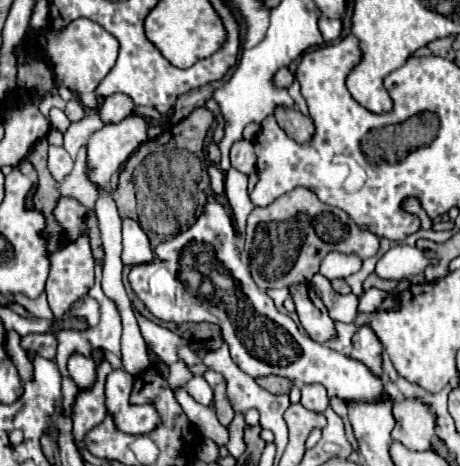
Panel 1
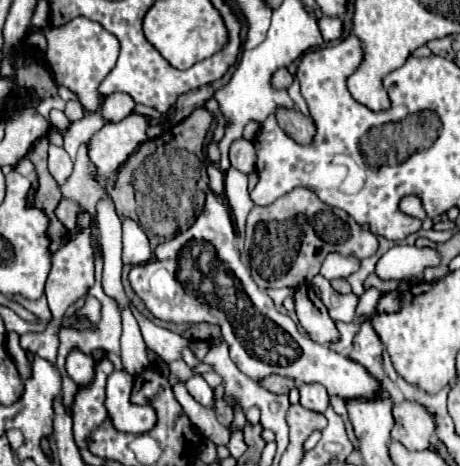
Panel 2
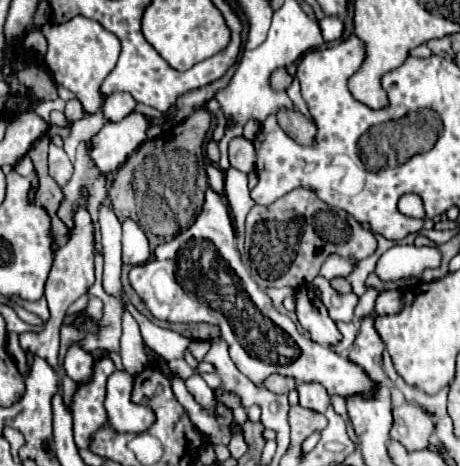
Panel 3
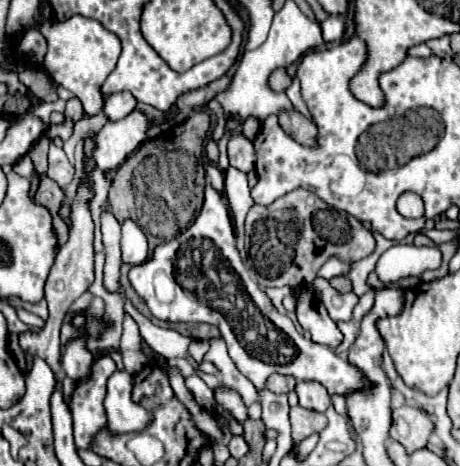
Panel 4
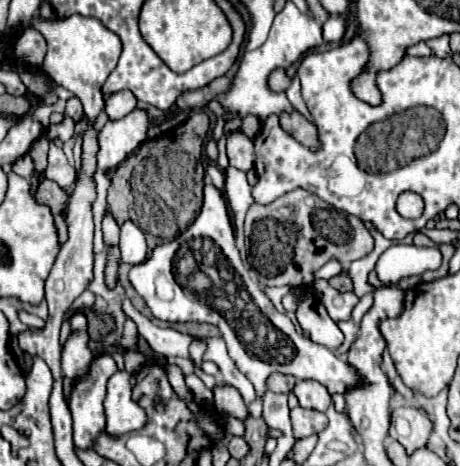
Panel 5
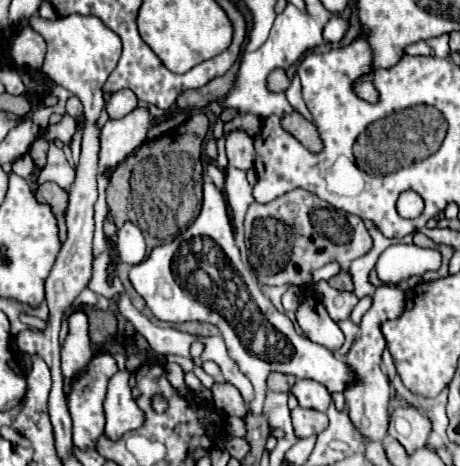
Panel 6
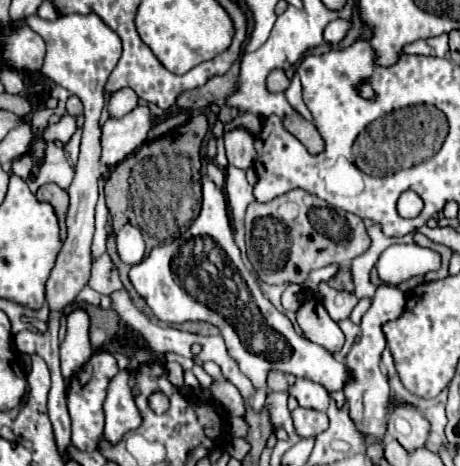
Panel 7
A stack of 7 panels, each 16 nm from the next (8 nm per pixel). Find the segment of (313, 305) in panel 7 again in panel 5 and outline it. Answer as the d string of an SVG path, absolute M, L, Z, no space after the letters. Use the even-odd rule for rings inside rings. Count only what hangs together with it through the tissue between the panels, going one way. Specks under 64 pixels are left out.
M312 292L302 294L298 310L296 310L296 318L300 328L316 344L336 350L344 342L344 334L340 332L338 324L328 316L324 304L320 304L320 300Z

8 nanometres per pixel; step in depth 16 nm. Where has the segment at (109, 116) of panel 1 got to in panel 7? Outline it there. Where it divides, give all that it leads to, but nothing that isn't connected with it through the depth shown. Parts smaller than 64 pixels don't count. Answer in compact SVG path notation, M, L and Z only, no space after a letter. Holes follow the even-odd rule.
M122 88L120 92L114 92L108 98L108 110L112 118L126 116L130 110L136 108L136 104L138 104L138 96L136 92L132 92L132 88Z

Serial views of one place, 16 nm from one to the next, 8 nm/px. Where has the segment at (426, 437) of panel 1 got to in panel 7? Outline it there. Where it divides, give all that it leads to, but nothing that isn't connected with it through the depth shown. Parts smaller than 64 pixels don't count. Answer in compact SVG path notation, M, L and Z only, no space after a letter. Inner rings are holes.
M398 406L388 414L386 434L396 438L406 450L416 450L428 438L428 420L414 408Z

